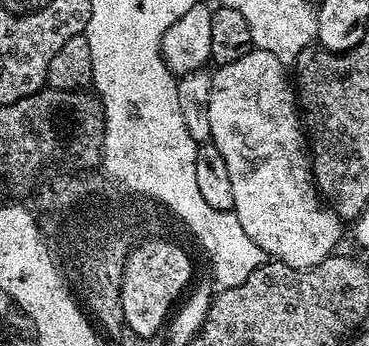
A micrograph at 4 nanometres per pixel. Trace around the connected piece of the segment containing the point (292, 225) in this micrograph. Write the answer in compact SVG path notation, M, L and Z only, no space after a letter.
M255 48L237 62L223 64L212 75L208 98L210 140L228 162L232 178L233 211L238 215L244 234L279 264L293 268L311 268L327 260L342 236L343 221L324 203L314 183L312 160L308 155L308 137L304 131L295 85L283 61Z

